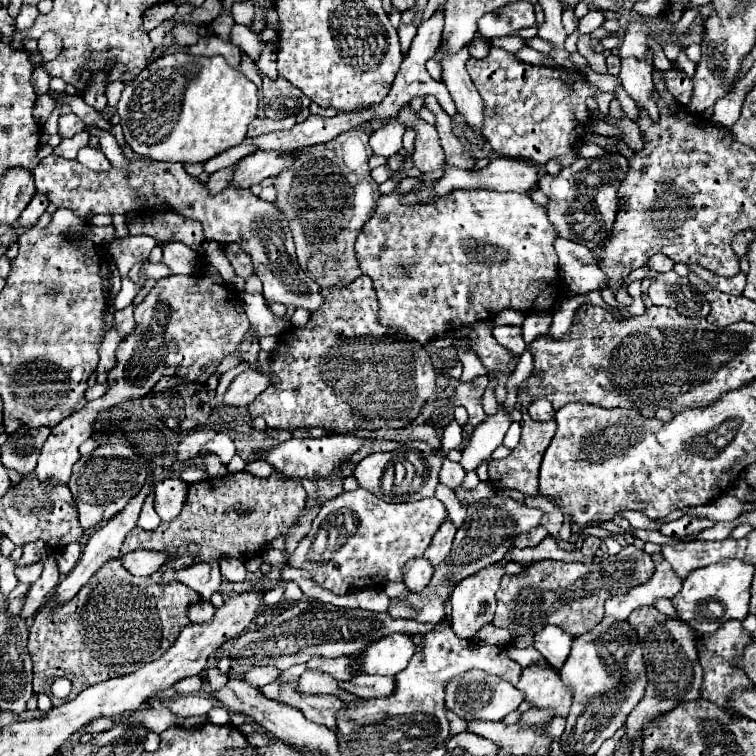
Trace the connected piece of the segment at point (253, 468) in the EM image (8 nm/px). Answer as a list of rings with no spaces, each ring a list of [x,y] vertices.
[[[254,460],[246,464],[245,471],[258,477],[269,477],[273,468],[265,461]]]

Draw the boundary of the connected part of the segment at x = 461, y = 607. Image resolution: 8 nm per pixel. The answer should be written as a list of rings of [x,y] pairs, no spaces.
[[[494,563],[472,577],[464,579],[454,587],[450,597],[452,615],[450,625],[454,633],[462,639],[472,639],[472,635],[486,623],[492,621],[496,609],[494,593],[500,587],[500,579],[506,575],[504,565]]]

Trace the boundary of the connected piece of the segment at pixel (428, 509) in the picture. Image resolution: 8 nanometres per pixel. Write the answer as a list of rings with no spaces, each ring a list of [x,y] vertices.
[[[362,489],[342,493],[324,503],[310,533],[294,551],[290,565],[306,565],[312,579],[336,595],[364,587],[382,589],[388,581],[402,581],[400,567],[408,559],[424,555],[444,515],[446,507],[436,497],[414,503],[384,503]]]

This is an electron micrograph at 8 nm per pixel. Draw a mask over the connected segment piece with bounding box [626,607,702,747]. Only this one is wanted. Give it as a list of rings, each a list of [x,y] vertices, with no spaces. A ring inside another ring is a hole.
[[[640,607],[630,613],[628,623],[638,633],[648,669],[648,687],[642,697],[642,703],[638,703],[626,719],[626,737],[630,739],[632,747],[636,731],[642,731],[642,725],[650,723],[654,717],[670,711],[674,705],[680,705],[682,701],[700,699],[702,665],[698,661],[694,631],[684,621],[670,619],[662,615],[656,607]]]

